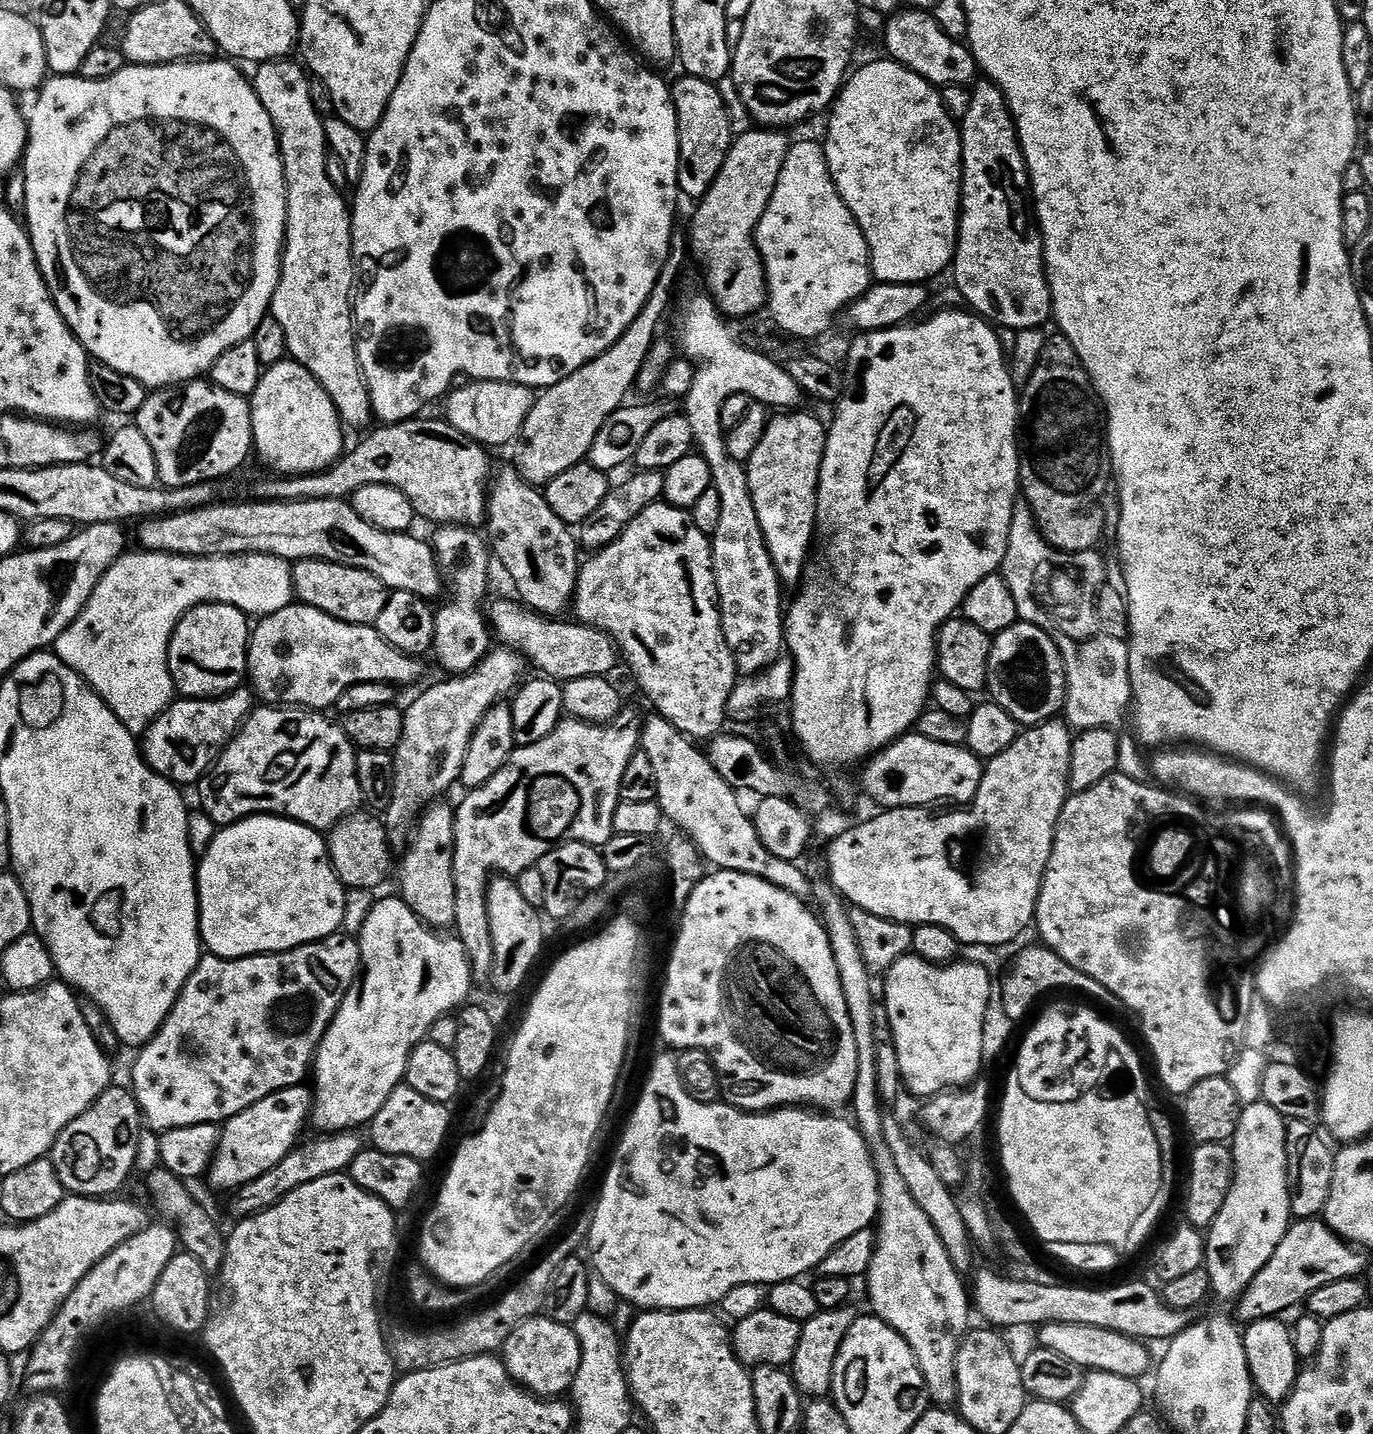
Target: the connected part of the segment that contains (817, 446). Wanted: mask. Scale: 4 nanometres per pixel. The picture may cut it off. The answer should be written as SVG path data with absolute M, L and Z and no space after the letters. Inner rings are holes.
M800 411L773 415L764 428L758 448L746 461L750 494L772 565L777 577L785 585L793 586L801 583L804 566L814 548L816 488L820 485L820 467L828 441L825 421Z

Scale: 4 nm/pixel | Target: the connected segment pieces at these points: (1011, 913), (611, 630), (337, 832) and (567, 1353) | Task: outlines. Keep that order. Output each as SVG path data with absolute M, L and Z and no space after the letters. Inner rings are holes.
M1053 718L1046 724L1037 724L1021 731L1011 746L994 759L987 761L984 777L978 786L978 794L972 803L963 810L952 810L945 816L931 816L928 808L890 808L881 811L881 816L844 832L828 848L828 873L827 879L833 888L853 909L860 908L872 915L884 920L892 920L894 923L919 926L942 926L954 934L961 945L985 944L988 948L996 948L999 944L1008 944L1016 940L1027 928L1033 927L1036 919L1036 903L1040 897L1040 887L1044 881L1044 872L1048 869L1050 854L1056 837L1056 827L1060 821L1060 815L1064 809L1064 803L1068 801L1070 789L1068 775L1070 774L1070 754L1072 753L1073 733L1067 723Z
M657 502L649 504L622 530L622 534L612 544L599 549L595 554L583 561L580 565L580 576L576 580L576 595L574 597L574 609L576 608L575 619L581 624L591 624L593 628L602 630L607 636L612 637L616 642L619 655L628 663L628 668L632 671L634 679L640 683L642 691L648 695L648 700L653 704L655 711L659 715L665 716L679 732L684 733L689 738L695 738L700 742L707 742L713 736L721 735L723 724L726 724L726 709L728 699L734 690L738 679L738 669L736 659L730 650L730 646L724 637L722 622L720 621L720 610L716 599L716 579L712 569L712 542L711 539L698 526L694 526L691 515L685 509L676 508L667 502Z
M357 810L346 819L339 820L327 833L328 856L332 860L332 868L338 874L345 889L376 890L388 876L388 867L392 864L391 850L393 851L393 849L390 847L385 821L381 817L379 820L376 816L379 815ZM367 814L372 816L367 816Z
M541 1314L522 1322L518 1330L514 1330L510 1338L506 1338L502 1349L502 1359L506 1370L521 1388L541 1398L560 1398L571 1389L574 1378L578 1374L578 1366L582 1362L582 1346L578 1346L578 1338L570 1324L554 1322L550 1317Z

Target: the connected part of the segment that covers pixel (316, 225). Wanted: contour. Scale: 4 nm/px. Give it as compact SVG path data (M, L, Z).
M285 58L283 60L270 60L255 69L254 87L262 106L266 106L266 114L270 114L270 122L274 124L276 138L280 143L280 157L284 163L284 181L288 187L288 228L284 231L284 258L280 262L280 281L274 290L274 298L270 309L271 316L282 326L286 334L286 346L288 356L300 363L318 380L322 389L326 390L330 398L333 399L334 406L343 423L349 429L367 429L368 423L373 423L372 403L368 394L368 386L364 383L364 371L360 369L360 353L356 350L356 330L354 327L354 287L352 288L352 276L354 280L354 261L352 258L352 214L349 201L343 200L341 189L336 188L330 178L327 177L327 158L330 155L327 139L324 137L324 120L318 110L315 109L314 102L311 101L310 76L299 63L295 64L295 59Z

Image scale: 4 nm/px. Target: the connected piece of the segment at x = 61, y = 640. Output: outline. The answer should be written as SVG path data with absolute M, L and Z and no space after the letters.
M129 551L116 560L112 569L100 579L94 594L88 599L86 606L80 611L76 621L56 639L54 654L66 666L70 666L78 673L88 683L88 686L99 694L102 702L106 702L109 710L122 722L122 726L129 728L133 734L142 734L152 725L153 720L156 720L166 711L168 705L174 699L172 675L168 669L168 647L172 641L172 632L178 626L180 619L191 608L197 608L199 604L225 604L226 606L234 606L239 612L243 612L249 618L263 618L270 614L278 614L278 610L282 610L286 605L293 603L294 593L292 591L292 564L277 556L250 554L249 552L245 556L179 556L178 554L166 554L165 552L135 551Z

